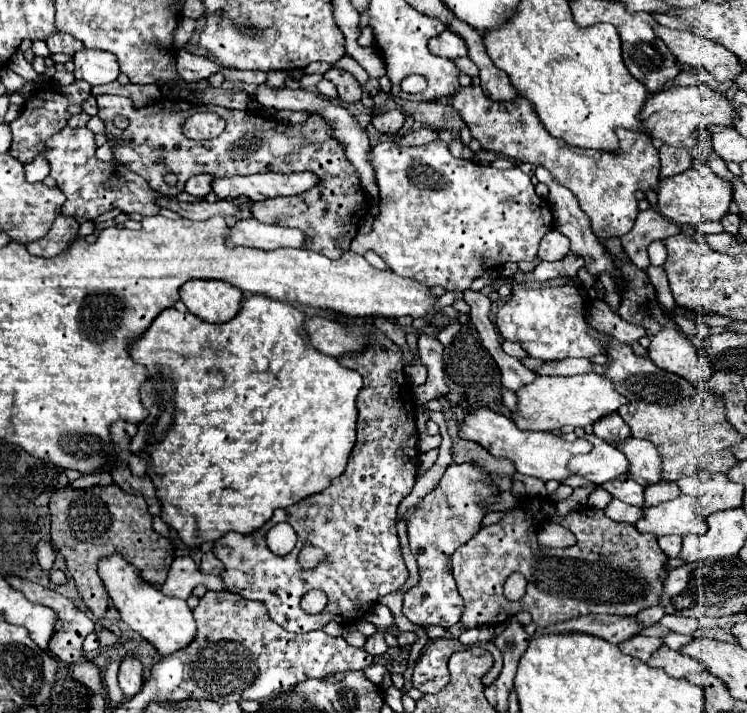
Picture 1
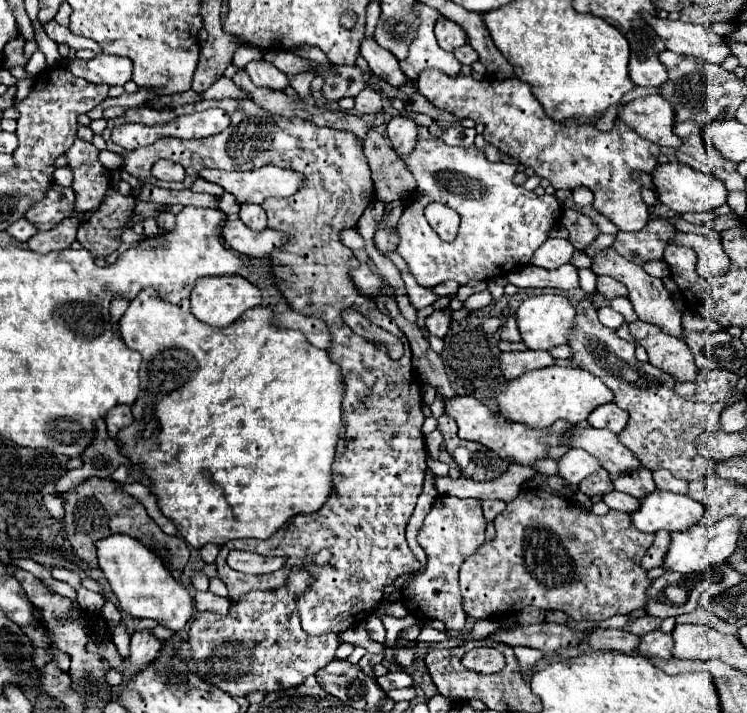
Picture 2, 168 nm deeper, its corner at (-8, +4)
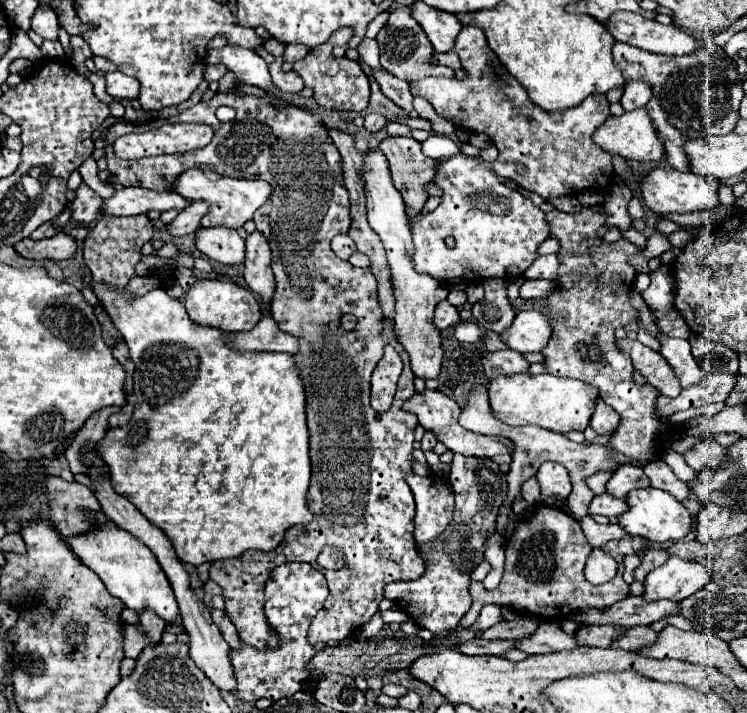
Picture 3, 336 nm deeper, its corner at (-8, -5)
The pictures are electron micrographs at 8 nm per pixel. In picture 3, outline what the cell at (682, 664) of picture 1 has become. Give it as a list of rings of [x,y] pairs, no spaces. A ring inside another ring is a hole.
[[[635,626],[635,628],[625,628],[625,634],[621,634],[617,642],[611,642],[611,648],[639,652],[641,648],[653,644],[655,640],[657,640],[657,634],[649,626]]]

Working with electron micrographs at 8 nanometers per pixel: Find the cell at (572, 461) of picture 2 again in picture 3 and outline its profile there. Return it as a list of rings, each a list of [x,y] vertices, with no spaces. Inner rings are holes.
[[[543,462],[537,480],[541,484],[541,498],[539,504],[551,504],[557,498],[565,500],[571,494],[571,480],[567,468],[557,462]]]

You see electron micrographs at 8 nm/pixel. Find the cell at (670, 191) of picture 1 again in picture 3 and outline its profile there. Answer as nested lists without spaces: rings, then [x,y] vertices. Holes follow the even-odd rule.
[[[655,168],[641,180],[641,196],[649,210],[655,214],[679,214],[679,212],[695,212],[709,210],[719,206],[717,198],[719,180],[709,176],[697,176],[693,172],[679,172],[673,168]]]

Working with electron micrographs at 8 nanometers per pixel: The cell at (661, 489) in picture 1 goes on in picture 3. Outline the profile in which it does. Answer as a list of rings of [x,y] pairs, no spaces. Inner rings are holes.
[[[661,458],[655,460],[655,462],[651,462],[651,464],[647,464],[647,466],[643,466],[643,472],[645,472],[645,476],[649,478],[649,482],[651,482],[653,488],[659,488],[659,490],[669,492],[669,494],[675,496],[679,502],[689,496],[689,486],[687,486],[685,482],[681,482],[681,480],[673,474],[673,470],[671,470]]]

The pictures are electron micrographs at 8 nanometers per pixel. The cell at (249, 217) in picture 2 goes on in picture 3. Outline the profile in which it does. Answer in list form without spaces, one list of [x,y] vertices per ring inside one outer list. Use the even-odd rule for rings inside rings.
[[[253,232],[247,236],[247,258],[245,258],[245,282],[261,296],[265,304],[271,304],[275,294],[275,276],[271,270],[271,250],[263,234]]]

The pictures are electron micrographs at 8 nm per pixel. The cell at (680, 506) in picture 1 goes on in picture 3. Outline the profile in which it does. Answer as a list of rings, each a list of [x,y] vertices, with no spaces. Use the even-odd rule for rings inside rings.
[[[641,488],[641,490],[629,492],[625,502],[629,510],[619,516],[619,524],[631,536],[641,536],[651,542],[667,542],[667,540],[675,542],[685,538],[691,532],[691,516],[687,508],[667,492],[661,492],[657,488]]]

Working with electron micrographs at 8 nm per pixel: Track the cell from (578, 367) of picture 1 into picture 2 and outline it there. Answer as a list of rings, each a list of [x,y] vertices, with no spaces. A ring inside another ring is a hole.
[[[515,351],[515,353],[501,353],[501,371],[507,381],[521,377],[527,371],[543,369],[555,365],[555,357],[549,351]]]

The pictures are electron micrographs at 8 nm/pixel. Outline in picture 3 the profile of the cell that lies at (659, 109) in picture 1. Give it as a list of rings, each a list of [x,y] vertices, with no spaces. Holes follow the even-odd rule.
[[[645,108],[633,110],[633,112],[625,112],[623,116],[609,116],[601,128],[593,134],[593,142],[603,148],[605,152],[609,152],[611,156],[621,156],[625,160],[637,160],[637,162],[657,162],[663,156],[663,144],[657,138],[657,132],[645,112]]]

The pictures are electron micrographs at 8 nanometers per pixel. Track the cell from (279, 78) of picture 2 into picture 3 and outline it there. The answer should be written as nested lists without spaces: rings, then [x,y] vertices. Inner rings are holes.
[[[227,44],[221,50],[209,50],[207,62],[225,64],[243,84],[257,86],[257,88],[263,88],[263,90],[269,90],[273,86],[269,66],[253,50]]]

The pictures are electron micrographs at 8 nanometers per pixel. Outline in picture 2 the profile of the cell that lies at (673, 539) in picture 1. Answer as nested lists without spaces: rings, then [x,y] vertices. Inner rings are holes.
[[[659,531],[659,533],[655,535],[653,545],[647,549],[645,557],[641,559],[641,565],[643,565],[645,569],[659,567],[659,565],[665,561],[665,557],[667,557],[669,545],[671,545],[671,535],[669,535],[667,531]]]

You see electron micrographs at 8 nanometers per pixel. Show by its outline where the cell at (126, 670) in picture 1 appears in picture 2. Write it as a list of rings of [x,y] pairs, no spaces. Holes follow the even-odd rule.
[[[139,631],[131,635],[131,653],[129,653],[129,663],[137,667],[137,671],[145,669],[161,651],[161,641],[151,637],[149,631]]]

